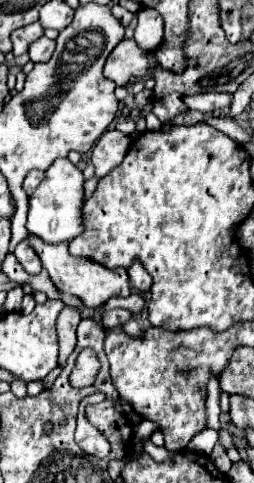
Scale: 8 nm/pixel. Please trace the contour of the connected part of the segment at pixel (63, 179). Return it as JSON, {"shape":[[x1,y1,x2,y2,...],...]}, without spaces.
{"shape":[[56,158,44,174,44,180,30,198,26,228,32,236,48,244,70,242,84,232,84,176,68,158]]}

